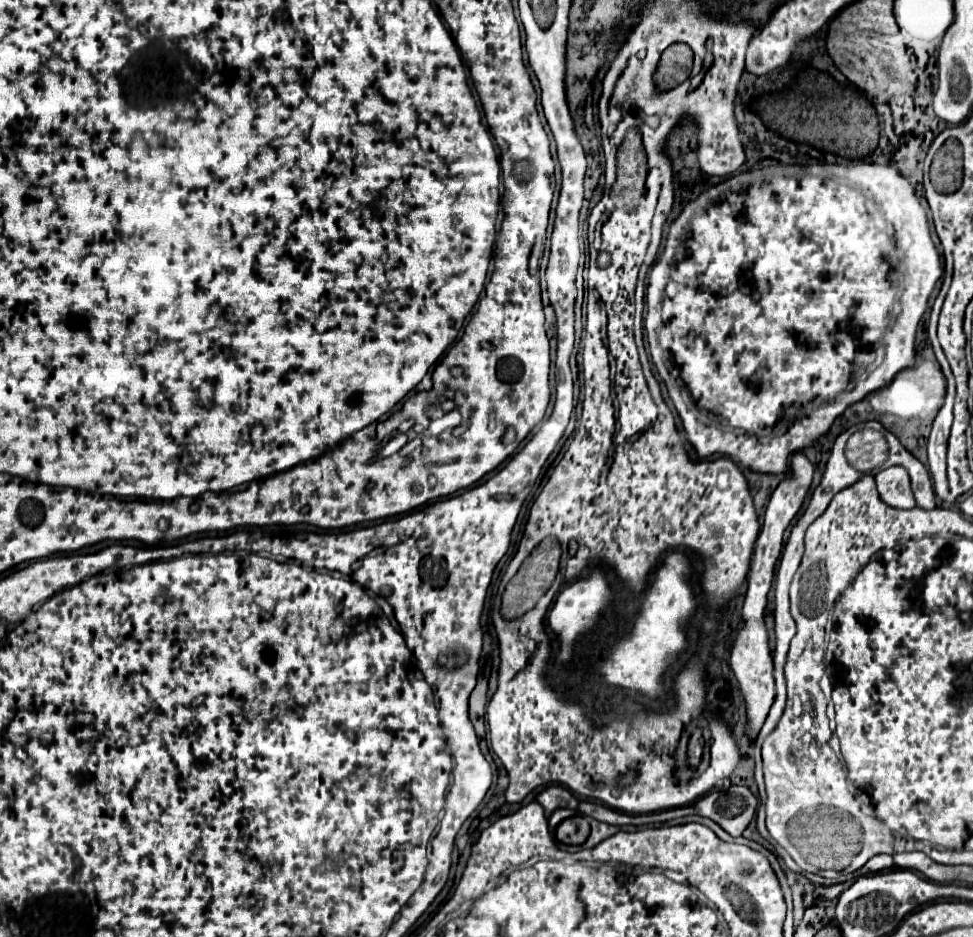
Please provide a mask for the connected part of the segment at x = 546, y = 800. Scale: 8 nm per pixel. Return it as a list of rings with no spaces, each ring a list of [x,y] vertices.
[[[560,785],[546,787],[542,793],[538,793],[536,801],[544,807],[546,817],[550,817],[552,811],[560,809],[560,807],[570,807],[570,809],[578,807],[578,799],[566,787],[560,787]]]

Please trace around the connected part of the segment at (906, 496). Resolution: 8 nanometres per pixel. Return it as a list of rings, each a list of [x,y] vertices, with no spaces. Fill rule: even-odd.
[[[888,467],[886,471],[880,471],[874,479],[882,501],[886,501],[890,507],[904,507],[904,509],[916,507],[910,489],[910,477],[904,467]]]

